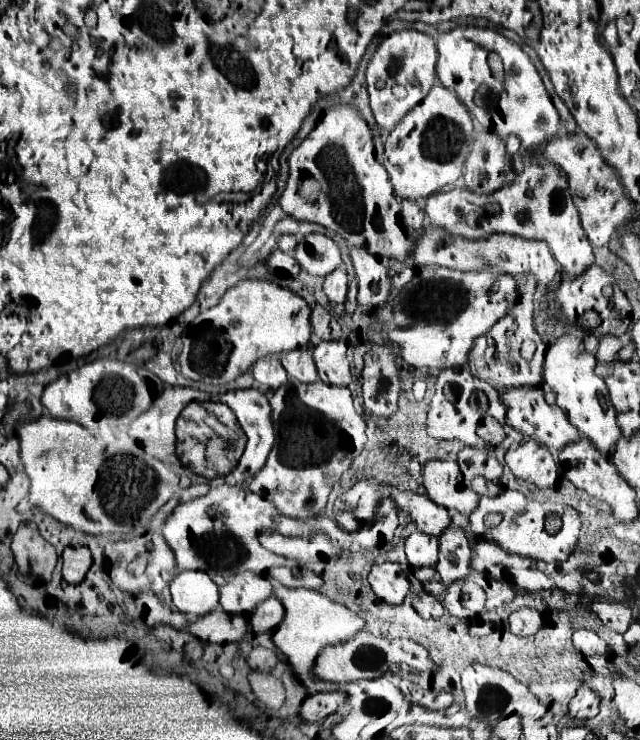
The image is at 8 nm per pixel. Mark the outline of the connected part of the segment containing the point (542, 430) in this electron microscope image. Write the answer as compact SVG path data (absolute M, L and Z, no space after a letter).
M504 389L500 391L500 401L506 407L506 421L518 429L526 439L534 439L540 445L562 449L570 441L576 441L580 437L578 429L570 425L566 411L560 409L556 403L550 405L544 397L542 389Z

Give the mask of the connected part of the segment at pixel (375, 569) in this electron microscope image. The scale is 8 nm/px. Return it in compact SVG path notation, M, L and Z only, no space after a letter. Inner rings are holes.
M376 563L368 573L368 583L372 591L390 605L400 605L410 591L410 583L402 573L398 563Z

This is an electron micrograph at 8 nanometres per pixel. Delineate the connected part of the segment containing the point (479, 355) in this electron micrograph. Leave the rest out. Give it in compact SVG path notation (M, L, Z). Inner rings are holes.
M522 273L518 275L518 299L526 299L526 307L514 307L510 309L510 315L502 317L508 319L510 323L500 323L500 327L492 333L486 333L478 337L470 351L468 367L474 377L480 377L494 385L496 389L504 387L520 387L520 385L530 385L530 387L540 387L544 383L542 379L542 363L544 363L544 351L546 343L542 337L538 337L534 329L534 291L536 291L536 277L532 273ZM504 325L504 327L502 327ZM526 339L532 339L536 345L536 351L530 359L522 357L522 343Z

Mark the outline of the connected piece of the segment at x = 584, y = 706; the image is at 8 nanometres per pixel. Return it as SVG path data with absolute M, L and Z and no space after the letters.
M584 685L578 689L576 697L570 701L568 715L572 719L582 719L582 721L592 719L594 715L598 715L598 703L600 703L600 699Z

